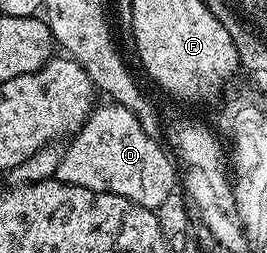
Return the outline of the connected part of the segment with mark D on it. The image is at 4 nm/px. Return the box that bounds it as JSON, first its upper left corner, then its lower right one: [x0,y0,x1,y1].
[55,105,177,210]

